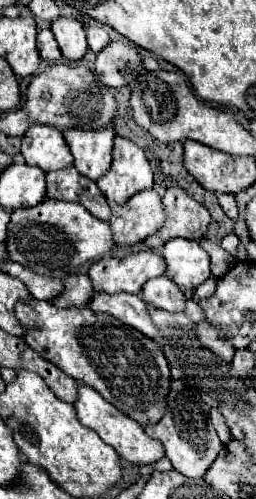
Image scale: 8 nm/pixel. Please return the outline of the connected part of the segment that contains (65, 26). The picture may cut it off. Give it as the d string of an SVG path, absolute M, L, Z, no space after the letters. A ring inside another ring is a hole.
M58 17L52 23L52 33L54 33L54 37L60 45L60 51L62 51L64 59L80 61L84 57L84 53L88 51L84 27L76 19Z

